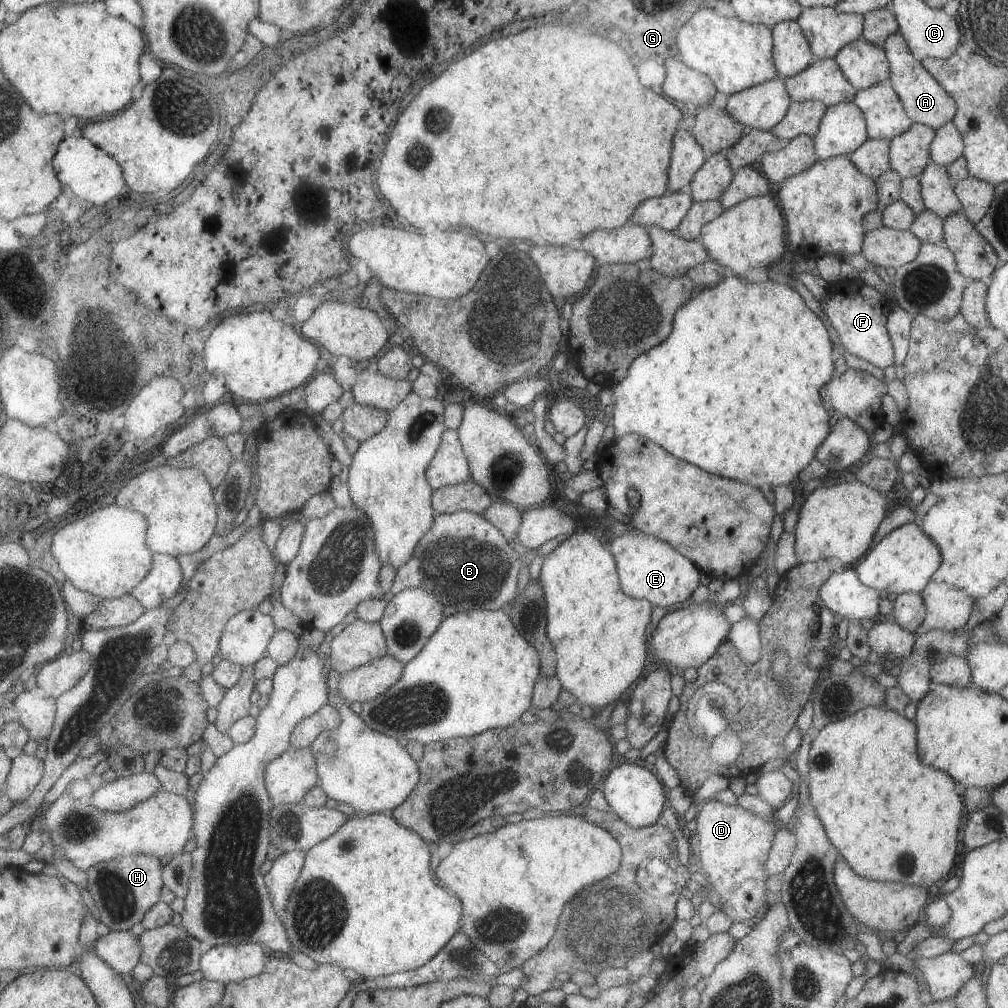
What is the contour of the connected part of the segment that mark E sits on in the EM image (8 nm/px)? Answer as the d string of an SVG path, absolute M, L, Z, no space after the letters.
M624 533L611 537L606 545L613 555L622 591L631 598L645 599L652 606L674 608L691 596L699 581L705 580L704 575L689 559L654 536L631 536Z

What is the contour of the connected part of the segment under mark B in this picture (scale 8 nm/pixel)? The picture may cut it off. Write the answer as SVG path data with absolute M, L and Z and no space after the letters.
M466 510L435 515L432 527L421 538L417 548L414 549L412 558L396 570L391 592L394 595L408 588L422 588L435 595L443 606L454 606L457 612L473 609L496 611L505 608L518 594L519 570L529 565L533 558L534 554L531 550L518 556L513 551L512 544L508 543L501 532L481 515Z

